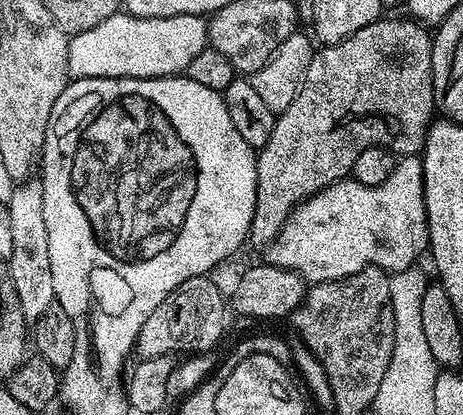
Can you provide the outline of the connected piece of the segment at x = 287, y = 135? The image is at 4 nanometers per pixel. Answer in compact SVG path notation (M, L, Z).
M388 17L360 27L356 35L348 35L348 39L340 43L319 48L296 99L275 116L268 143L256 153L256 211L248 238L251 246L265 247L274 241L290 212L313 193L343 180L353 170L356 155L368 146L378 145L395 155L421 154L426 144L426 131L436 117L432 83L434 39L427 26L413 19L397 21Z

